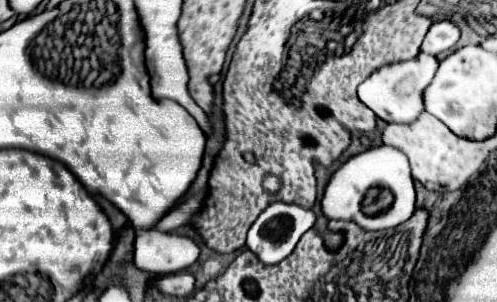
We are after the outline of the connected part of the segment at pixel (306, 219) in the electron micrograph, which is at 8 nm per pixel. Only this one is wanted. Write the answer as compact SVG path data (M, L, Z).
M272 203L268 209L264 209L258 219L254 221L254 225L250 227L248 231L248 241L246 241L246 247L264 263L264 265L278 265L282 259L286 259L298 239L314 225L316 221L316 215L310 211L310 209L304 209L300 205L294 205L294 203Z

